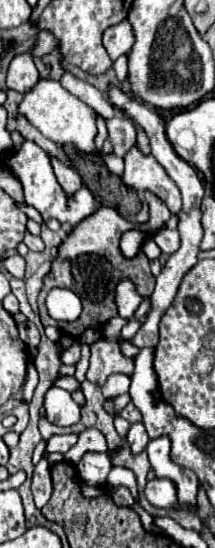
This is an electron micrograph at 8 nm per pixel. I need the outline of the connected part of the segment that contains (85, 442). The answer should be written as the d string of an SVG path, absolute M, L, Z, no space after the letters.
M88 428L78 436L78 442L64 454L64 460L78 464L84 454L88 454L88 452L106 452L106 450L108 450L106 438L96 428Z

